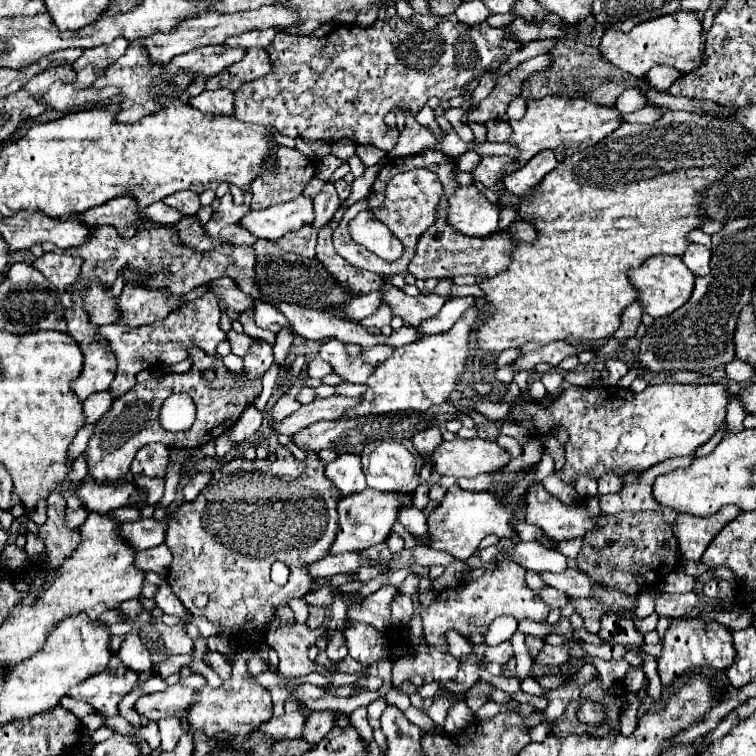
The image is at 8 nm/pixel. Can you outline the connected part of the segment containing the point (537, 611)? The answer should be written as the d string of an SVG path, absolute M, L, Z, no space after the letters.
M503 561L497 565L497 573L485 571L483 577L459 583L457 587L443 589L435 603L429 609L421 609L423 617L423 637L429 645L441 645L441 651L447 651L445 647L445 633L449 629L455 629L463 637L471 635L483 635L487 627L493 623L495 617L511 615L517 621L521 619L533 619L533 621L547 621L549 605L525 583L525 567L517 565L515 561Z

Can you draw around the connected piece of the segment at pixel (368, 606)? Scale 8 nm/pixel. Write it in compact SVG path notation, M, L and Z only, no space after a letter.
M385 585L365 599L365 607L361 607L361 611L349 611L347 619L375 625L375 629L387 629L391 625L391 609L389 607L391 607L391 601L395 595L399 595L397 587Z

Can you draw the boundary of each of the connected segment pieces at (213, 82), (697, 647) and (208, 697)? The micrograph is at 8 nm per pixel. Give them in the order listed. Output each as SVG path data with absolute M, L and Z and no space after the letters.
M247 49L247 55L243 61L233 63L225 67L221 73L209 77L205 81L205 89L231 89L237 91L243 83L251 83L255 79L261 79L273 71L269 67L269 53L265 49Z
M671 619L669 629L663 637L663 653L657 659L659 661L659 677L663 685L671 685L673 677L683 675L689 669L695 667L715 667L725 669L729 663L733 663L733 637L731 631L715 621L701 621L695 619Z
M233 665L233 673L219 689L213 687L201 687L197 691L197 703L193 705L193 711L185 717L185 721L191 725L191 731L203 729L207 737L215 737L219 731L227 731L231 735L249 735L257 731L263 723L267 723L273 717L271 709L271 693L263 689L255 679L251 679L245 665Z

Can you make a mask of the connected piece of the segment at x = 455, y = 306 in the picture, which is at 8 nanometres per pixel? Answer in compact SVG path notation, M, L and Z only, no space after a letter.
M453 297L453 299L447 299L447 303L439 311L439 315L435 315L433 319L427 319L425 323L421 323L419 329L423 333L427 333L427 335L449 331L449 327L453 327L461 319L461 315L473 305L475 305L475 297Z

